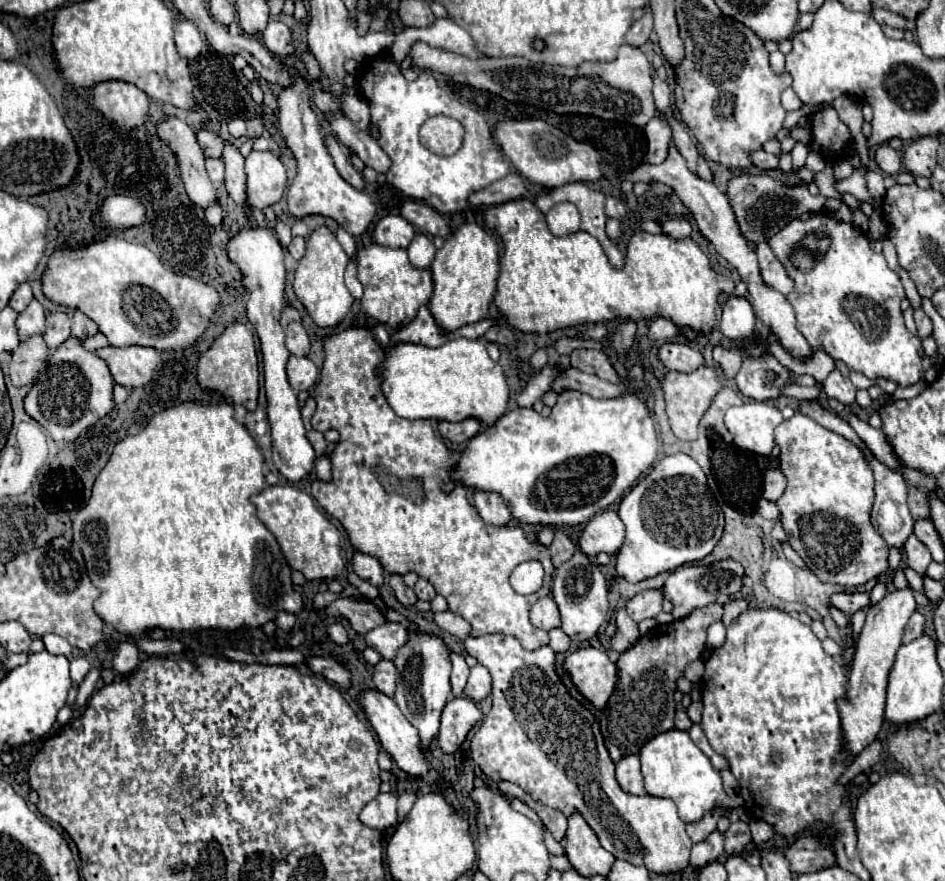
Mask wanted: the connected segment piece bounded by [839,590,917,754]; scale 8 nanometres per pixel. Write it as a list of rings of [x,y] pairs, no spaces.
[[[893,590],[887,594],[879,604],[871,606],[867,612],[865,626],[859,634],[853,666],[849,672],[849,688],[847,700],[839,702],[841,722],[843,722],[843,738],[845,746],[851,748],[851,754],[859,754],[867,744],[871,744],[883,724],[883,710],[885,710],[885,690],[887,690],[887,676],[895,662],[895,652],[901,646],[901,636],[907,620],[915,612],[915,598],[911,590]]]

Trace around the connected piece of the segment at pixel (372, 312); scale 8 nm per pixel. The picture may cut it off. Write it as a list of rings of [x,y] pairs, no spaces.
[[[371,244],[371,246],[365,246],[357,252],[355,256],[355,264],[357,264],[357,278],[359,282],[363,284],[363,298],[361,298],[361,312],[381,324],[387,324],[395,330],[403,328],[405,324],[409,324],[415,316],[417,316],[417,310],[421,306],[425,306],[433,294],[433,278],[431,278],[431,270],[419,270],[415,266],[411,266],[409,258],[407,258],[407,250],[403,248],[385,248],[385,246],[377,246],[377,244]]]

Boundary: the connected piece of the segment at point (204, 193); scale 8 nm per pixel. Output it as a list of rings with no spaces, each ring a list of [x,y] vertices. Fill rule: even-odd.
[[[165,116],[165,120],[159,124],[159,138],[167,142],[179,158],[181,178],[187,188],[189,200],[203,210],[215,204],[217,188],[209,180],[209,174],[205,170],[203,150],[199,148],[189,124],[177,120],[175,116]]]

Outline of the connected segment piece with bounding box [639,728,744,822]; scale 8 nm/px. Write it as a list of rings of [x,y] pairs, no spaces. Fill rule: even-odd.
[[[669,730],[645,744],[639,752],[641,758],[641,772],[645,778],[645,792],[657,798],[671,798],[677,804],[679,818],[683,822],[697,822],[703,818],[705,812],[713,810],[715,806],[722,806],[727,810],[743,807],[743,799],[729,799],[719,772],[711,766],[709,758],[695,746],[683,730]]]

